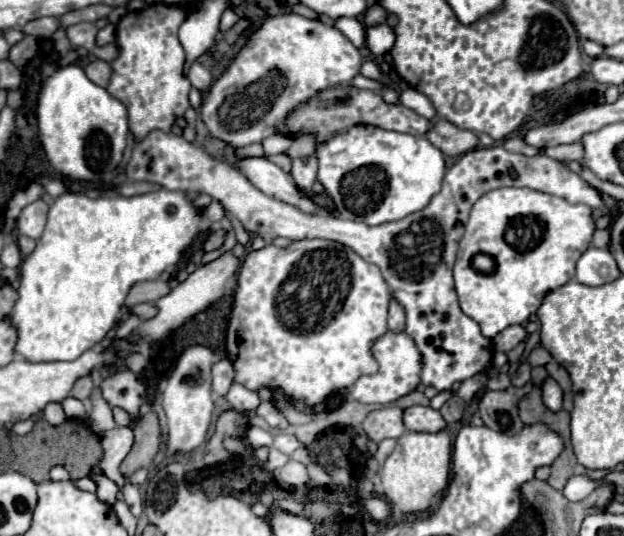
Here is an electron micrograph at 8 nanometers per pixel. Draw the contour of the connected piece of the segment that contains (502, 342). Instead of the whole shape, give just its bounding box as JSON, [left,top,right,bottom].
[493,325,527,353]

